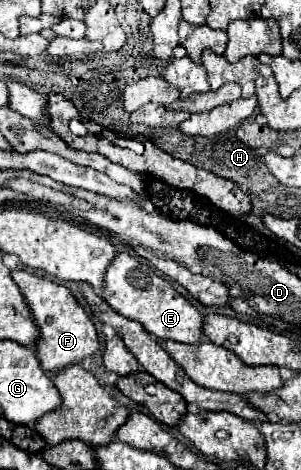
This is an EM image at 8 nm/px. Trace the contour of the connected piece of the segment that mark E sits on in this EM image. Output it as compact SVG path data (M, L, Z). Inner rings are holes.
M119 254L111 262L105 274L103 300L107 300L107 304L121 316L141 322L145 330L159 340L197 344L203 336L203 314L187 298L183 298L165 278L155 274L149 264L129 254Z

